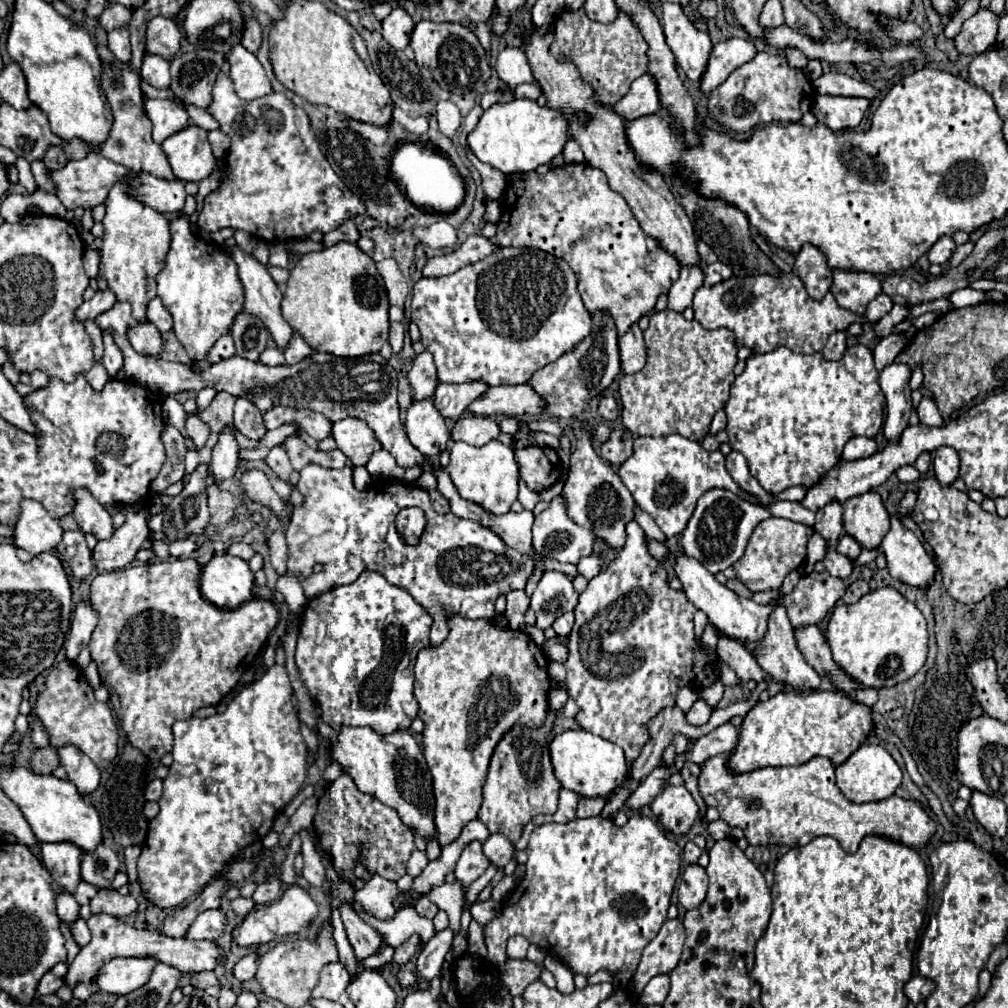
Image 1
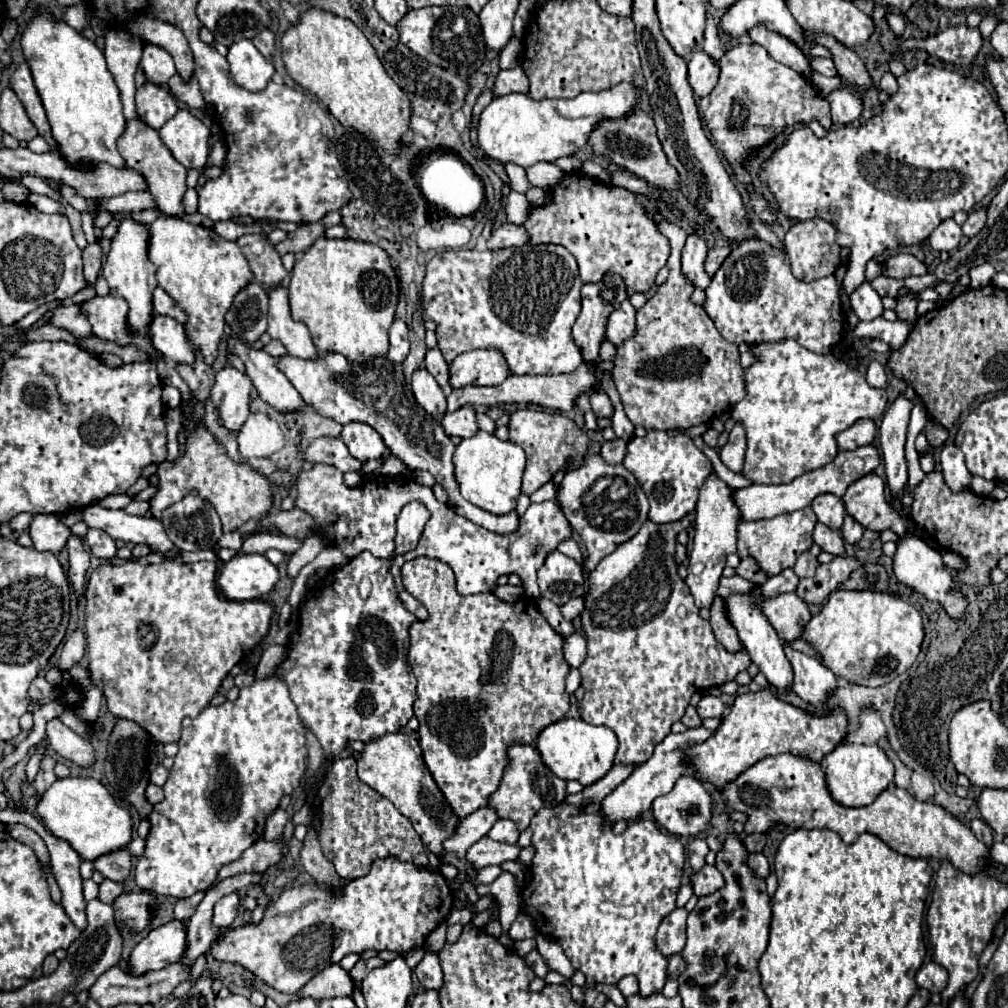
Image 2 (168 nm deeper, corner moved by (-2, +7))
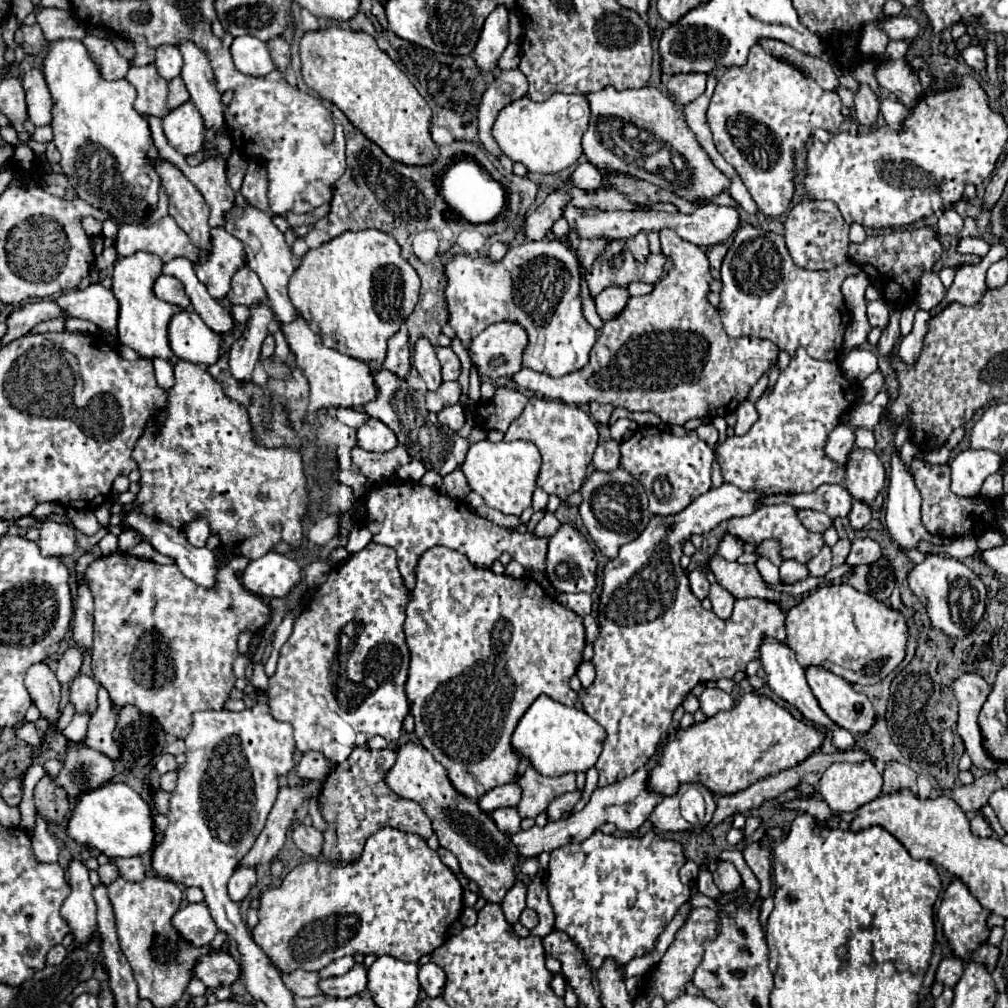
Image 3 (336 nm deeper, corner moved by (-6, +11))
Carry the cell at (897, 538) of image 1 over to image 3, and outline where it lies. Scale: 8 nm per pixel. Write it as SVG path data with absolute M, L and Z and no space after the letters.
M928 554L924 562L914 564L908 574L910 590L926 606L932 626L944 630L948 636L966 636L982 618L986 608L986 586L974 576L968 566L956 558L944 558L938 554Z

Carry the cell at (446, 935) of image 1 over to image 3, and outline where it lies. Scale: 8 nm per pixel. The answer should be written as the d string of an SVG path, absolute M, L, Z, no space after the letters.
M428 962L424 966L420 966L420 972L418 972L418 978L420 978L420 986L422 990L428 994L428 996L440 996L442 990L444 990L444 984L446 984L446 974L440 966L436 966L434 962Z

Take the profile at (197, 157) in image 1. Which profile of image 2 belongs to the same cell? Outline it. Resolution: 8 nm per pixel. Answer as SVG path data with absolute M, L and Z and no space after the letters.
M178 110L160 130L164 146L186 168L202 170L206 166L210 146L210 130L188 110Z

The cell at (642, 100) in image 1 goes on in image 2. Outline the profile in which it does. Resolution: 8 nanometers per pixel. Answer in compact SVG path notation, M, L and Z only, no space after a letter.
M618 84L618 88L604 92L582 92L576 98L552 98L552 100L532 100L526 94L508 94L490 102L482 112L478 126L480 148L500 160L514 162L522 168L530 168L536 162L554 162L562 156L576 154L586 146L586 136L602 118L626 116L630 108L640 102L640 88L632 84Z

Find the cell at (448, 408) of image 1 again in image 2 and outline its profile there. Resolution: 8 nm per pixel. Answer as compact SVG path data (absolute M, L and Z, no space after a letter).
M478 348L458 354L450 364L450 386L496 386L510 376L504 354L498 348Z

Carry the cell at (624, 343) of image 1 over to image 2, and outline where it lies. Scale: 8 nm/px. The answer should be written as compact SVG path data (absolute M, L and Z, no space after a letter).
M624 300L610 316L608 316L608 322L606 322L606 338L618 346L622 344L622 340L630 338L634 334L634 316L636 316L636 310L634 306Z

